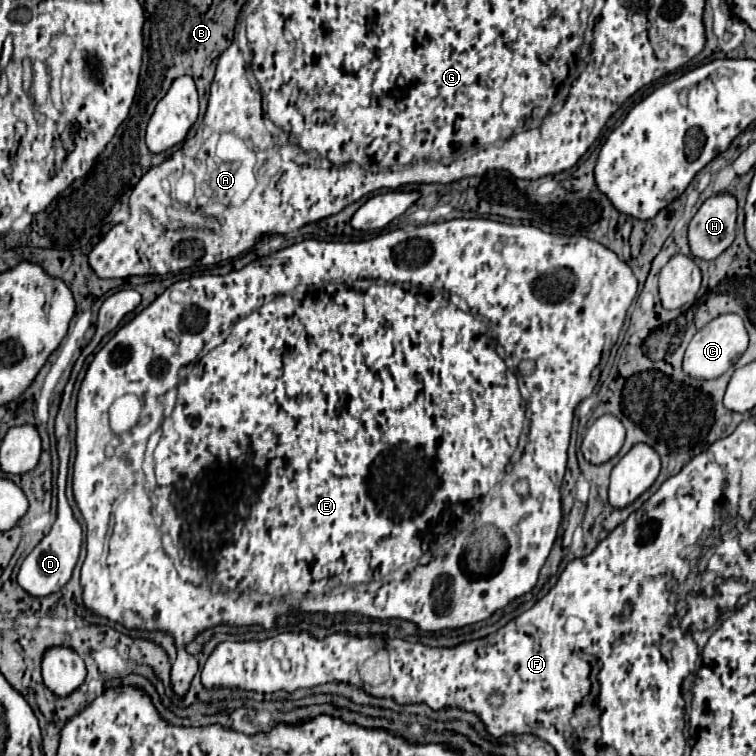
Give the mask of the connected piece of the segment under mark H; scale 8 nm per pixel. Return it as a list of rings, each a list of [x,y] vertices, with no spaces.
[[[717,194],[703,202],[689,224],[689,246],[695,258],[715,260],[735,240],[737,200]]]

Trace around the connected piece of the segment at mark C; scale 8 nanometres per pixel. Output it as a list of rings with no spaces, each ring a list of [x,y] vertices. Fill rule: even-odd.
[[[721,314],[719,318],[711,320],[705,328],[701,328],[687,346],[683,358],[683,372],[695,380],[715,380],[723,376],[747,350],[749,336],[743,326],[743,320],[737,314]]]

